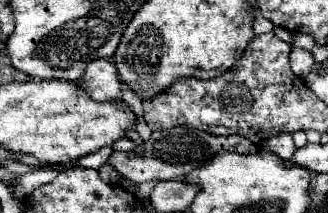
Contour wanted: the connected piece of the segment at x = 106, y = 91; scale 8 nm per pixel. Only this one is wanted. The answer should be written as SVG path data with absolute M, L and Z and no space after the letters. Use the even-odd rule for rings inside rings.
M109 59L91 61L77 85L87 91L93 101L123 101L121 81L115 73L115 65Z

